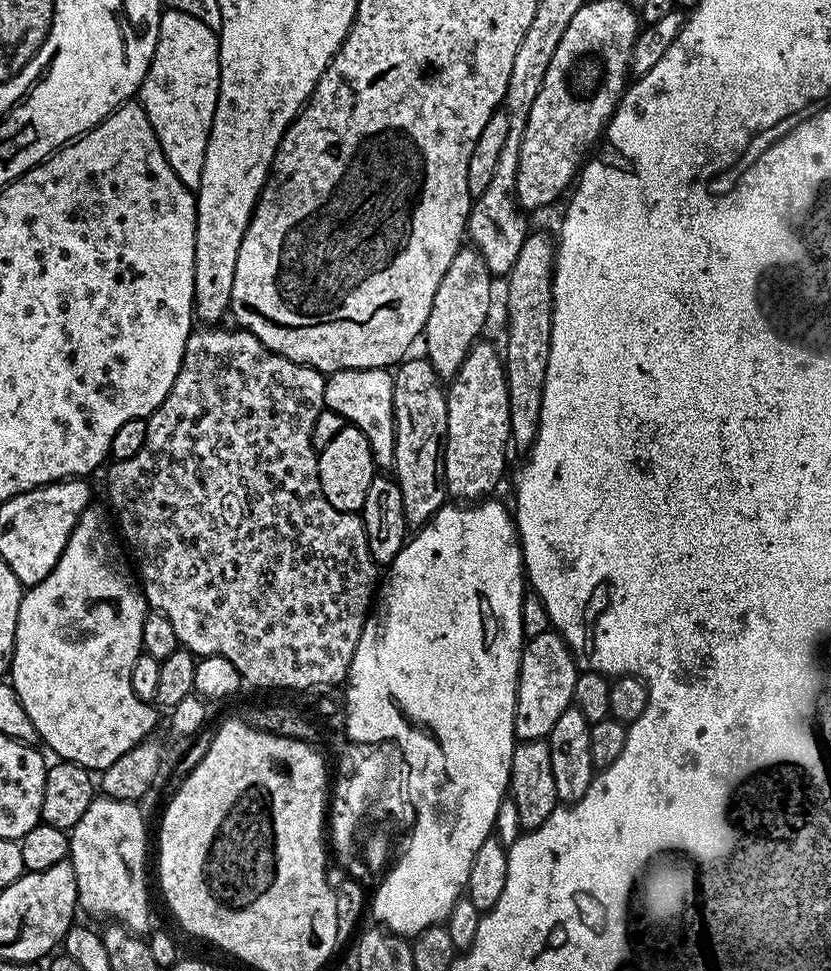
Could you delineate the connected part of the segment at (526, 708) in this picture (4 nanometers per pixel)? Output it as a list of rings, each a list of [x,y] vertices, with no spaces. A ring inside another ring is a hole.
[[[555,630],[538,634],[524,646],[520,663],[520,681],[516,691],[514,730],[517,741],[543,740],[554,730],[554,722],[562,718],[567,708],[573,707],[578,675],[577,657],[564,637]]]

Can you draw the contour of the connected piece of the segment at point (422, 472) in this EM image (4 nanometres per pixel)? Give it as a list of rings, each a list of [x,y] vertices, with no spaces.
[[[427,358],[412,359],[405,359],[395,365],[392,372],[396,419],[394,478],[400,483],[402,510],[406,514],[409,529],[419,530],[434,518],[434,514],[438,514],[438,510],[449,499],[442,479],[444,442],[448,439],[448,393],[442,377]]]

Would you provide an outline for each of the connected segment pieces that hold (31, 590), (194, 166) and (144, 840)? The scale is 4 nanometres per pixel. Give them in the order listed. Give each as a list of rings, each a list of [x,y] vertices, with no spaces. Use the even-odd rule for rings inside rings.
[[[89,506],[78,518],[78,522],[66,542],[66,546],[62,550],[62,554],[58,558],[54,570],[50,570],[50,574],[46,574],[46,578],[42,578],[42,582],[31,585],[25,591],[22,602],[20,603],[20,609],[18,610],[16,645],[14,646],[10,669],[10,683],[12,688],[16,692],[17,698],[19,698],[26,714],[29,715],[30,720],[37,728],[39,739],[44,744],[45,742],[48,743],[60,755],[57,757],[61,761],[69,764],[80,764],[83,768],[89,770],[109,768],[111,764],[118,762],[118,758],[122,758],[122,754],[129,752],[134,745],[149,739],[155,733],[152,731],[156,728],[157,712],[157,709],[151,703],[139,700],[134,694],[134,686],[130,686],[130,670],[134,670],[134,662],[142,651],[140,643],[142,642],[142,622],[146,615],[146,601],[141,585],[138,583],[129,561],[126,559],[125,549],[122,547],[117,533],[114,531],[113,521],[110,519],[109,513],[105,512],[100,508],[96,508],[96,506]]]
[[[165,7],[160,14],[154,58],[146,70],[146,78],[140,83],[138,100],[144,105],[144,113],[146,118],[150,118],[150,126],[154,126],[154,134],[162,146],[162,154],[166,154],[166,162],[170,162],[170,170],[174,170],[174,174],[178,174],[180,181],[193,190],[199,189],[200,186],[206,158],[206,142],[210,138],[210,130],[214,122],[219,89],[220,38],[218,32],[191,14]]]
[[[107,798],[93,799],[92,805],[78,818],[78,822],[70,829],[70,859],[74,866],[74,874],[78,882],[79,907],[84,908],[92,916],[105,916],[105,921],[123,924],[125,928],[137,934],[149,931],[148,926],[148,876],[144,873],[144,863],[148,860],[148,832],[144,829],[144,816],[140,813],[141,805],[130,800],[109,800]]]

